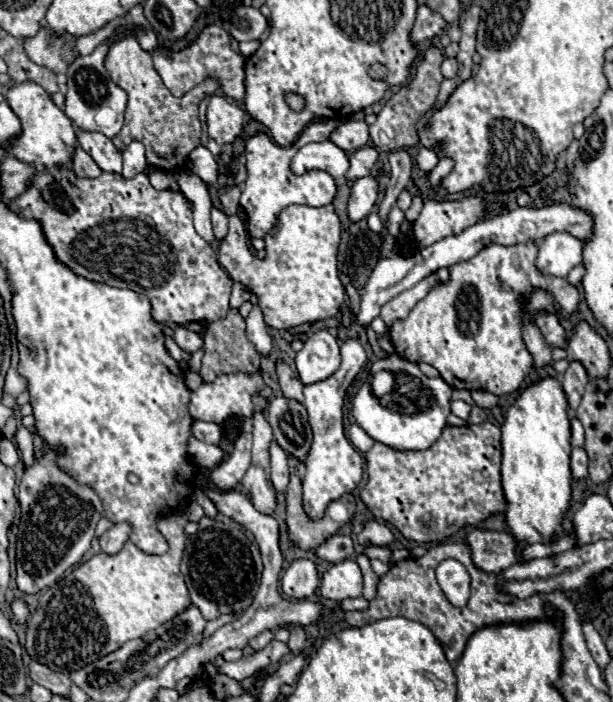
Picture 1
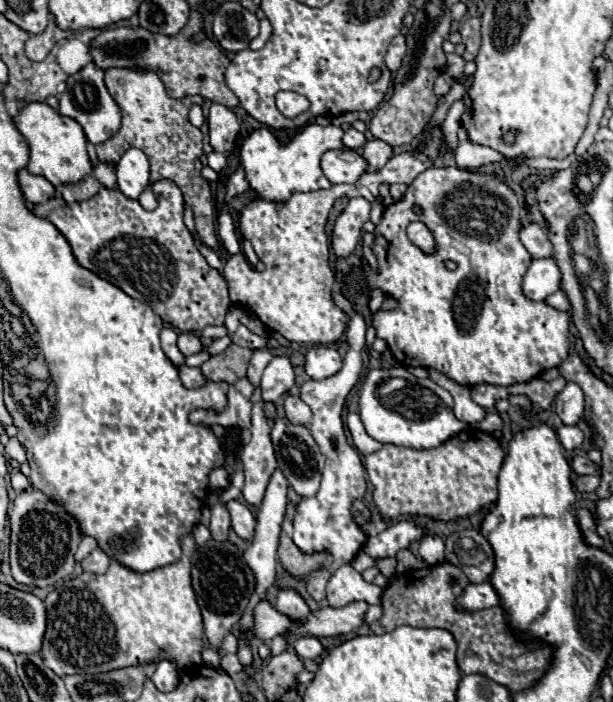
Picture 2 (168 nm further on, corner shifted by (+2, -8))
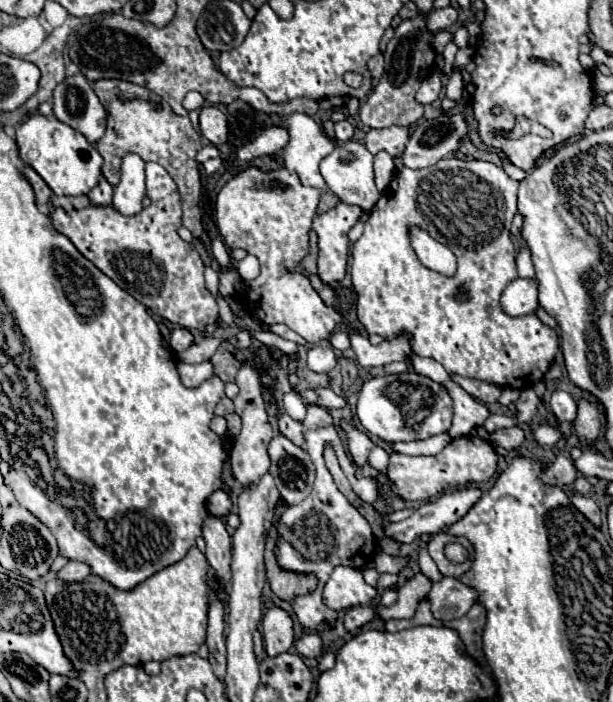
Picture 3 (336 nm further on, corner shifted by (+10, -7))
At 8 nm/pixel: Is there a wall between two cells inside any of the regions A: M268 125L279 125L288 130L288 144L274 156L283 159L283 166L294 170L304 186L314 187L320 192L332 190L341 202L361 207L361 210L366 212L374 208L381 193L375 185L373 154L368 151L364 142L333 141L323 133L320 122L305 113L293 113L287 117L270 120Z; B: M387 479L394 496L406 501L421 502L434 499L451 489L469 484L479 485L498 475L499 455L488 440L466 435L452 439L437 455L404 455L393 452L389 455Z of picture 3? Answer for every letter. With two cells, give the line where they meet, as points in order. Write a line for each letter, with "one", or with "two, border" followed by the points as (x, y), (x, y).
A: two, border (336, 142), (331, 151), (318, 165), (319, 173), (329, 189)
B: one

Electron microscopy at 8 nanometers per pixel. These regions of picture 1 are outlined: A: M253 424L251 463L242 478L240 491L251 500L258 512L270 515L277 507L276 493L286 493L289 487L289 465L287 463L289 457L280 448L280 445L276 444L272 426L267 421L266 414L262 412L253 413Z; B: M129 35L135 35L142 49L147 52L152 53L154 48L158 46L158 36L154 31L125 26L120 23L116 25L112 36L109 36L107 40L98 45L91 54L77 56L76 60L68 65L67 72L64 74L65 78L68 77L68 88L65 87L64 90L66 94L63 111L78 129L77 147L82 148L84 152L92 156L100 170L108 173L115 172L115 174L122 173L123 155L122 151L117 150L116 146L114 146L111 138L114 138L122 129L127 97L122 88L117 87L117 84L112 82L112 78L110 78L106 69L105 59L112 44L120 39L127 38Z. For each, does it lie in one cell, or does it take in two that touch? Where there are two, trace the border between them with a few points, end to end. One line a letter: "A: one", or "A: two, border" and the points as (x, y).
A: two, border (274, 441), (270, 445), (269, 455), (270, 480), (276, 492)
B: two, border (78, 130), (99, 131), (110, 139)

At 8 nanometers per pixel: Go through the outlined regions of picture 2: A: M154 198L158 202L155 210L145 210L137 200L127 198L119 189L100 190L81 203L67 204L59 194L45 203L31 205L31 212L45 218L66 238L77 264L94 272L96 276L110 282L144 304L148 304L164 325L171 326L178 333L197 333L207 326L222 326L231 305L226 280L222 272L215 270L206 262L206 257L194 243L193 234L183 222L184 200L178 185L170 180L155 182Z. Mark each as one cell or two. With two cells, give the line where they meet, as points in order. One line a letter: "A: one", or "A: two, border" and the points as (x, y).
A: one

